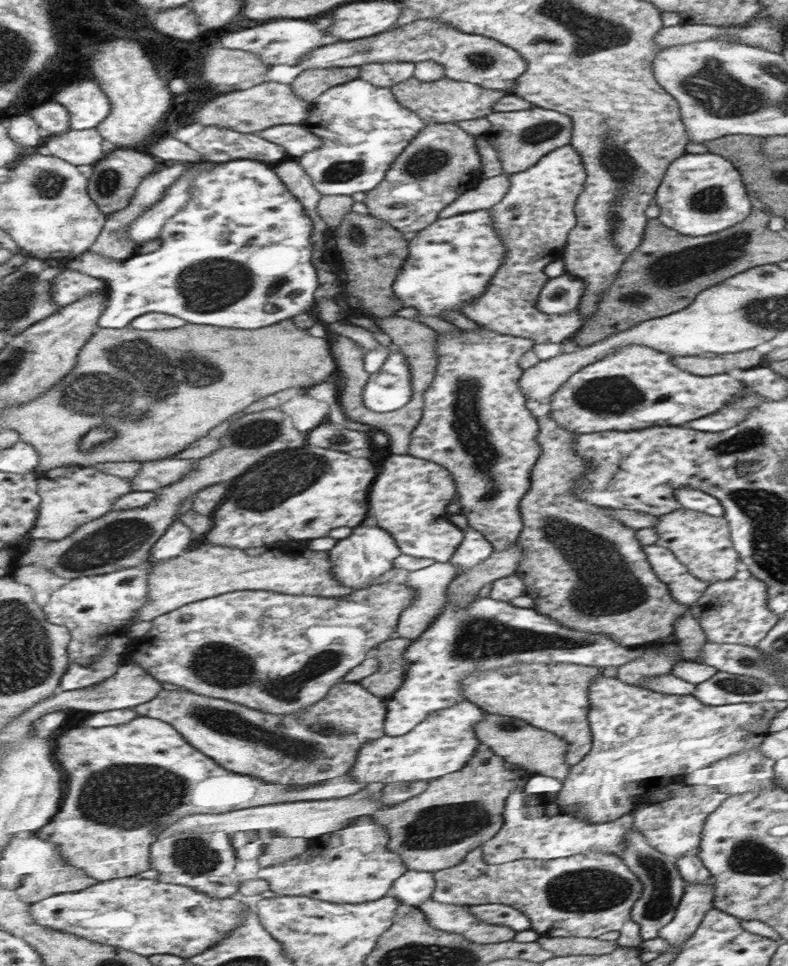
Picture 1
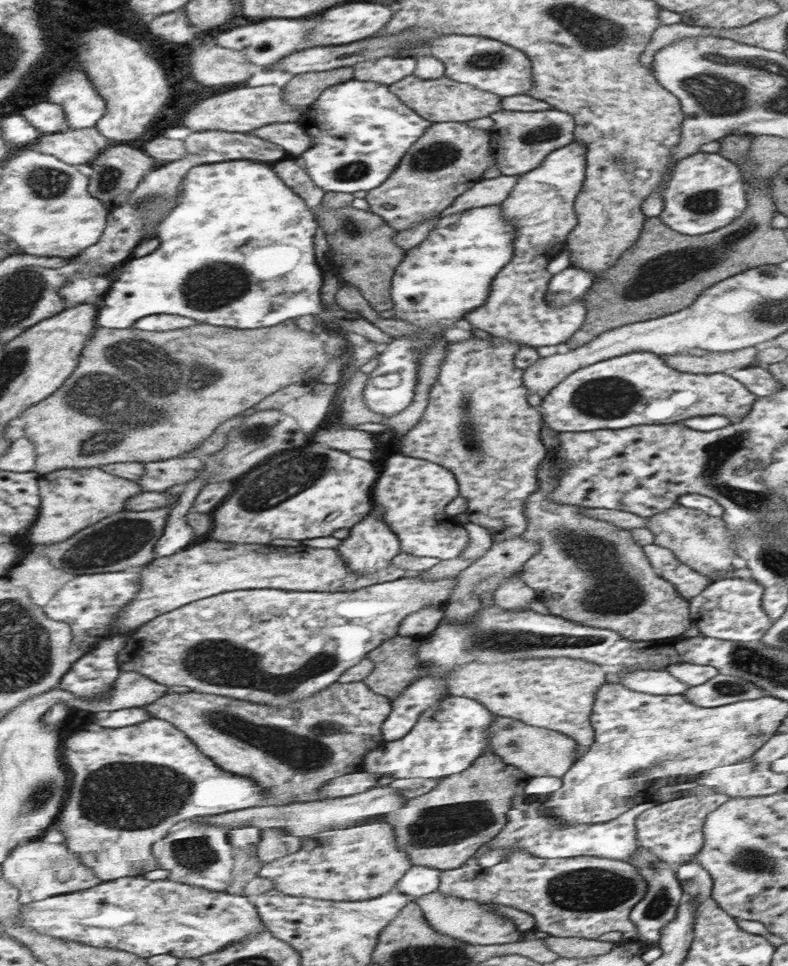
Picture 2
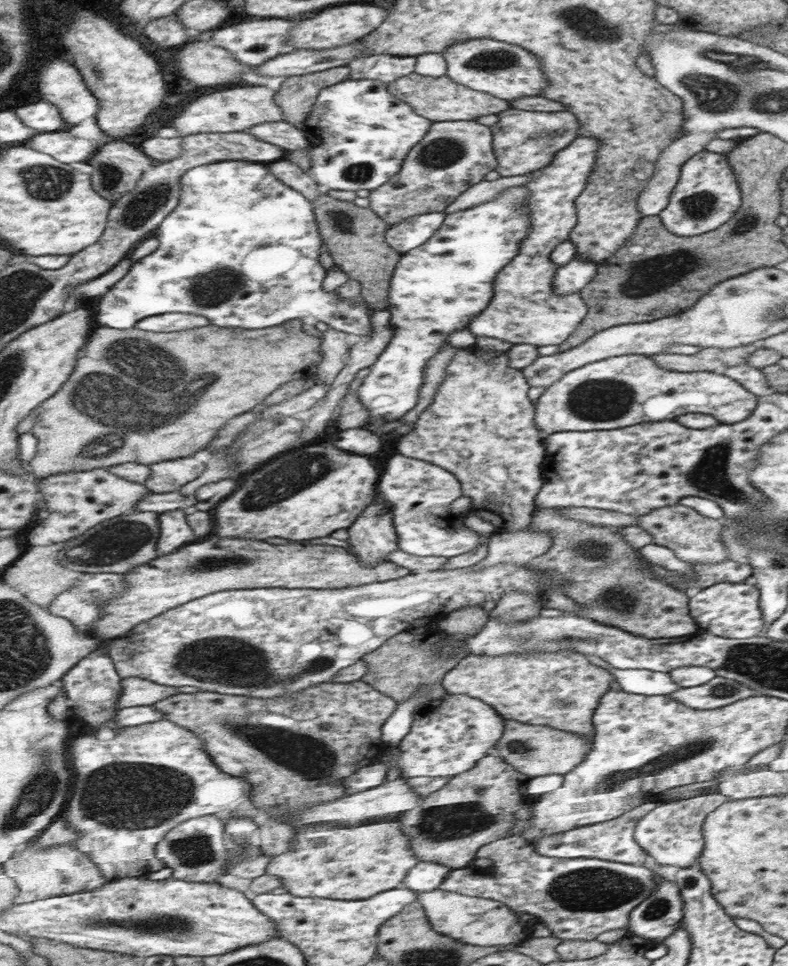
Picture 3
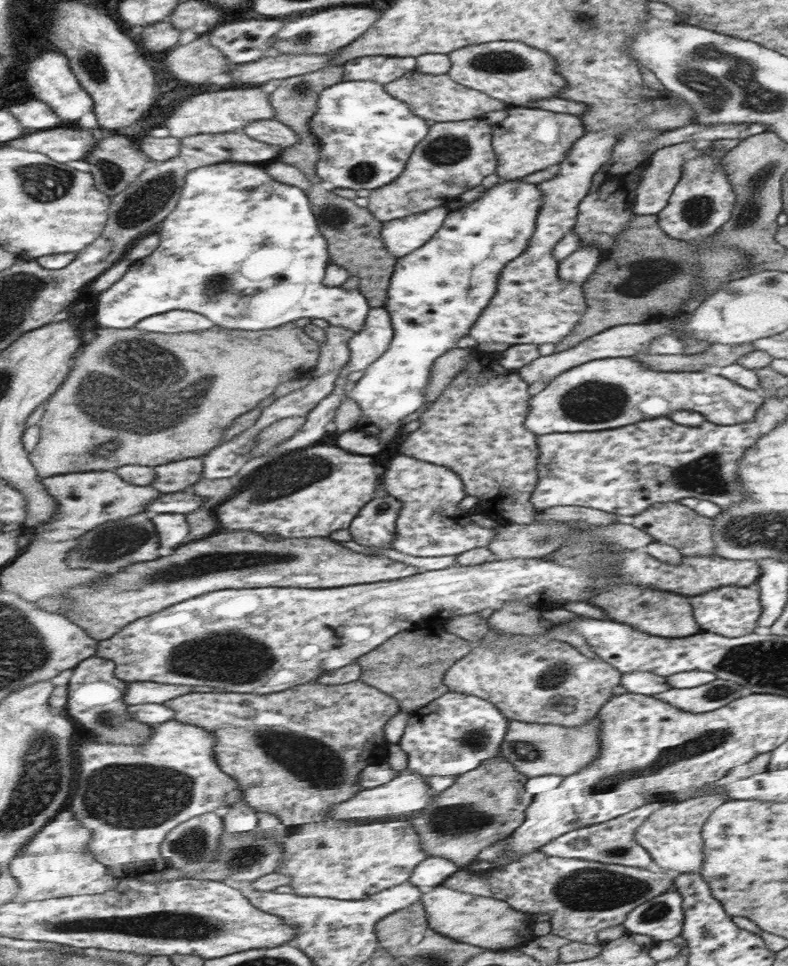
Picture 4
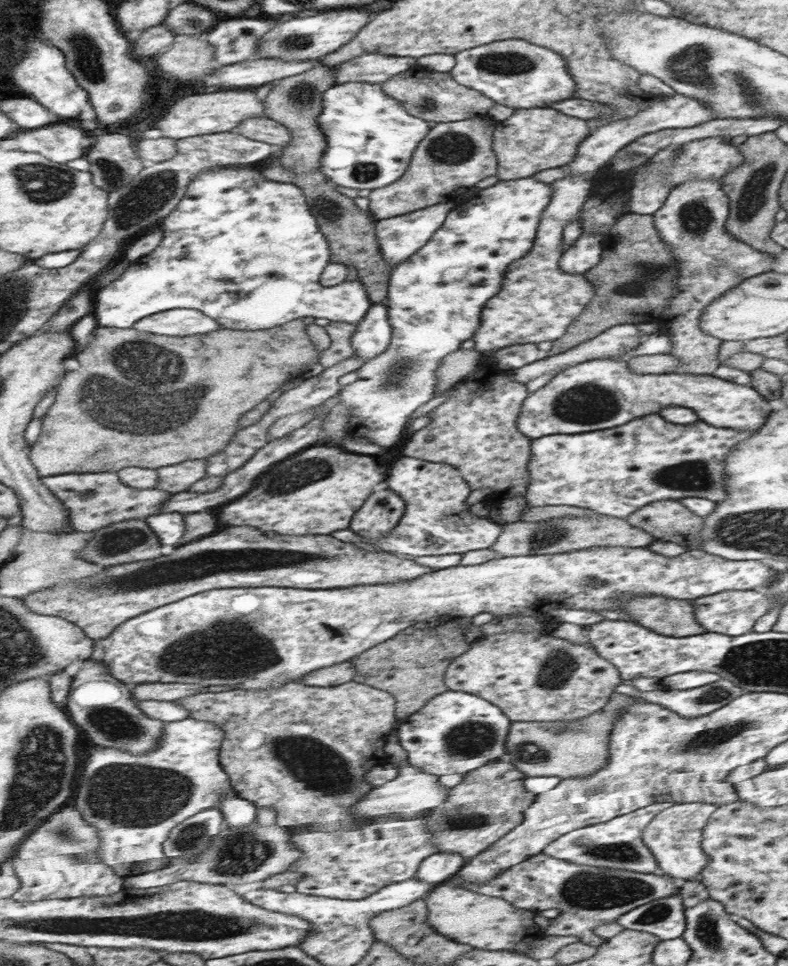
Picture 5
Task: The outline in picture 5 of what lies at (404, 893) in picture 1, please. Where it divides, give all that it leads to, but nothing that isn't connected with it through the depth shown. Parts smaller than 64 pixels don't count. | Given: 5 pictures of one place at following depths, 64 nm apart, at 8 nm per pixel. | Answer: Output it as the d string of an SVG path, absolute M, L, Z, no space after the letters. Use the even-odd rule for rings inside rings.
M436 852L425 858L416 875L419 882L434 888L453 878L458 867L457 857L450 852Z

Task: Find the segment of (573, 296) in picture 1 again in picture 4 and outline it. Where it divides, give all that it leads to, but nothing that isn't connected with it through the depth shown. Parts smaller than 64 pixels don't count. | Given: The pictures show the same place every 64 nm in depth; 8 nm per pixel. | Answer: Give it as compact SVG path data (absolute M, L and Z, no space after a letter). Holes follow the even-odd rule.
M580 243L579 247L566 260L561 260L561 278L566 282L583 285L592 277L601 263L603 263L603 259L600 250L596 250L594 246L584 246Z

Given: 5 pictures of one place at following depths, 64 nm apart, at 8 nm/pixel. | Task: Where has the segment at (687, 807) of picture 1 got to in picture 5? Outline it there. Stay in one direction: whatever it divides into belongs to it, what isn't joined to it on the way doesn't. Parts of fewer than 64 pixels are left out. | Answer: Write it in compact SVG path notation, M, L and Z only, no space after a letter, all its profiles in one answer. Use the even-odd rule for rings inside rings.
M704 801L674 803L654 817L643 832L643 840L653 852L664 874L672 876L679 883L685 880L700 881L702 870L709 859L702 850L703 830L716 809L716 805Z

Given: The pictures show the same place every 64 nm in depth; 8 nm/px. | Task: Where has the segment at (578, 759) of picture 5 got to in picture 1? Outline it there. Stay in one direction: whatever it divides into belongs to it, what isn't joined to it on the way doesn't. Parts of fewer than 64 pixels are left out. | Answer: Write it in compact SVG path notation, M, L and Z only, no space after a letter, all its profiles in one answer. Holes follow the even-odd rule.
M487 713L485 720L479 722L475 730L482 747L494 750L494 755L501 755L514 765L520 765L530 775L550 776L564 783L572 772L567 763L569 743L548 730L539 729L514 717L492 713Z

